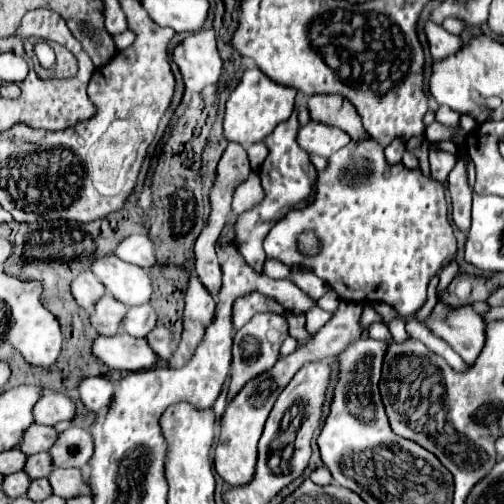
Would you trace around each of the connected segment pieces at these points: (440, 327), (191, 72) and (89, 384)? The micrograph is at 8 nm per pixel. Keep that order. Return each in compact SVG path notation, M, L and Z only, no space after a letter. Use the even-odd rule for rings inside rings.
M442 301L432 309L426 327L440 339L444 339L466 365L472 365L484 345L486 323L470 305L450 307Z
M212 29L188 35L173 49L172 59L178 65L184 79L184 99L192 93L202 91L206 85L216 83L222 71L222 61L216 51L216 39ZM216 63L220 65L218 73Z
M88 377L78 383L78 395L80 401L88 411L100 413L108 407L108 401L112 401L114 385L106 377Z

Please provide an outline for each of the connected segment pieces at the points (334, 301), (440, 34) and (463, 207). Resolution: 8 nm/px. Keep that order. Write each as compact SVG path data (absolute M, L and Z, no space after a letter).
M330 290L317 301L317 306L323 310L334 313L337 310L340 301L341 299L338 297L337 293Z
M432 21L424 23L424 33L426 33L428 45L430 45L432 59L444 59L444 57L456 53L462 47L460 37L444 31L442 25L436 25Z
M462 157L456 159L454 169L448 175L448 191L454 205L454 223L460 231L468 233L470 229L470 207L472 207L472 189L468 183L466 161Z

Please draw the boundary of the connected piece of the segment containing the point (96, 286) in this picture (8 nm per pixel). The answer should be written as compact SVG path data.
M82 271L74 281L72 281L72 297L80 307L86 311L92 311L92 305L98 301L100 295L104 295L106 289L104 285L92 275L92 271Z

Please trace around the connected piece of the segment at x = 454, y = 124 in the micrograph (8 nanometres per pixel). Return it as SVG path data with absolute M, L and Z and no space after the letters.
M438 107L436 121L446 125L446 127L450 127L450 129L460 129L460 113L456 113L450 107Z

